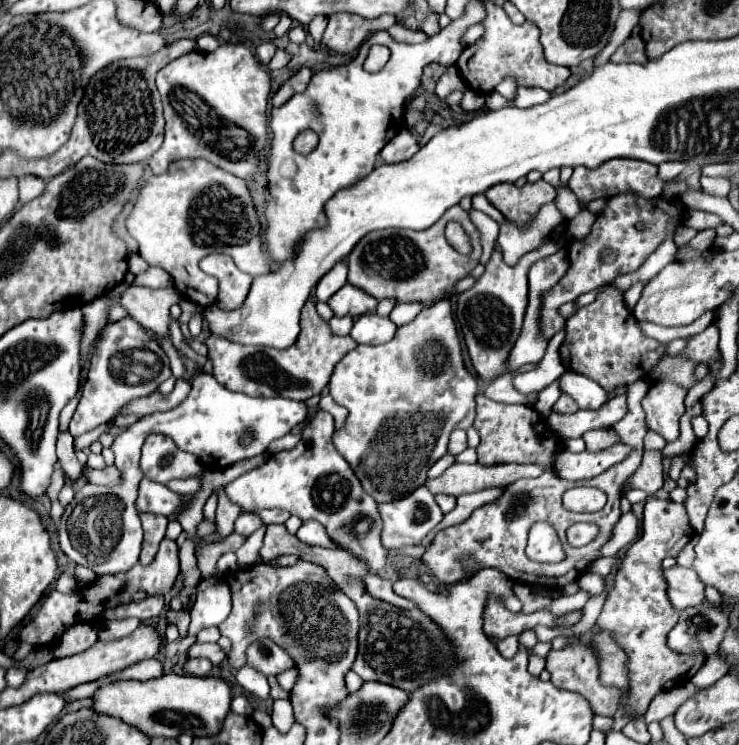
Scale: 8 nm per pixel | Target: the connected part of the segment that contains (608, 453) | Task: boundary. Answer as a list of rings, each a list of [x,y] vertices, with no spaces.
[[[612,445],[608,449],[596,451],[596,453],[572,453],[568,449],[556,453],[554,461],[552,461],[552,471],[568,481],[582,481],[582,479],[590,479],[600,475],[602,471],[606,471],[608,467],[620,463],[626,455],[630,453],[630,447],[622,447],[622,445]]]

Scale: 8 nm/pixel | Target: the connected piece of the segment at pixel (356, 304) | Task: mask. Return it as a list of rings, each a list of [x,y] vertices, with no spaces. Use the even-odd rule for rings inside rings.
[[[346,283],[340,291],[336,291],[330,299],[328,299],[330,309],[334,311],[336,317],[360,317],[364,313],[370,313],[376,309],[378,301],[370,295],[366,295],[364,291],[352,287],[350,283]]]

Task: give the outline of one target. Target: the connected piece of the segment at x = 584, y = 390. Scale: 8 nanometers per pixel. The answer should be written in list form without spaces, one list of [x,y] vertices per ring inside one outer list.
[[[566,371],[558,377],[560,391],[564,395],[570,395],[580,409],[598,409],[608,401],[608,393],[592,379],[578,375],[574,371]]]

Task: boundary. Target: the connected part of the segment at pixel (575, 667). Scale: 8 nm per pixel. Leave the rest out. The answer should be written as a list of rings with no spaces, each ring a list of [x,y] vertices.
[[[576,639],[572,645],[566,645],[560,651],[550,651],[546,657],[546,669],[552,673],[552,685],[554,687],[566,689],[566,691],[578,691],[580,695],[584,695],[590,701],[590,705],[594,707],[594,713],[614,715],[616,709],[620,707],[622,691],[616,687],[604,687],[598,681],[598,657],[588,643]]]

